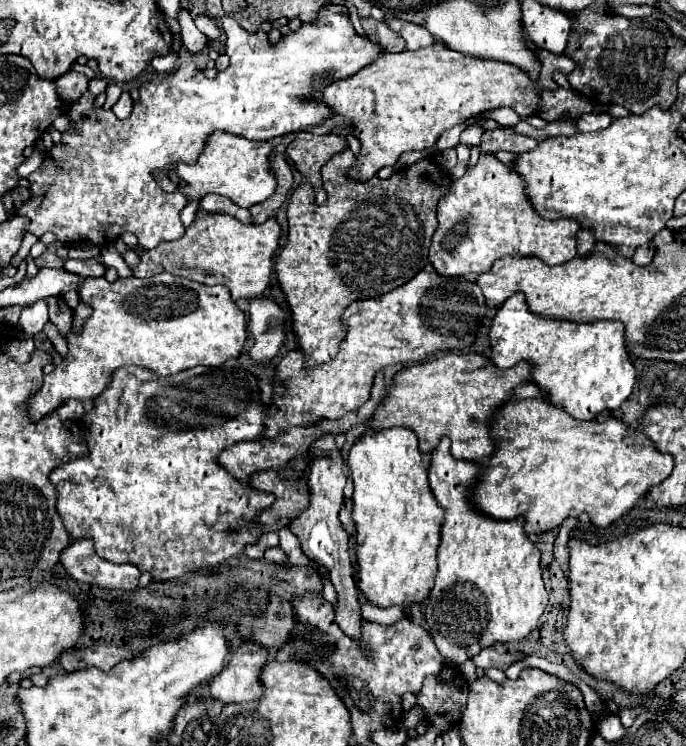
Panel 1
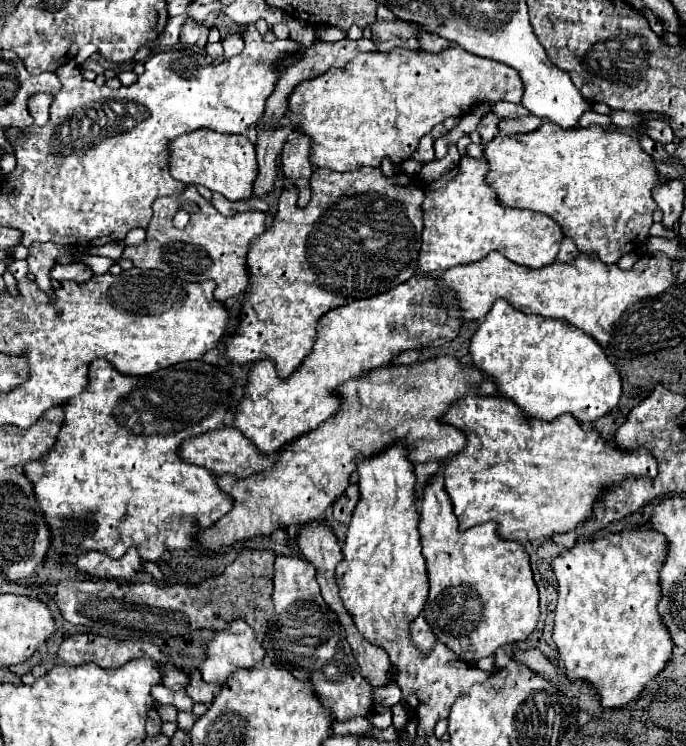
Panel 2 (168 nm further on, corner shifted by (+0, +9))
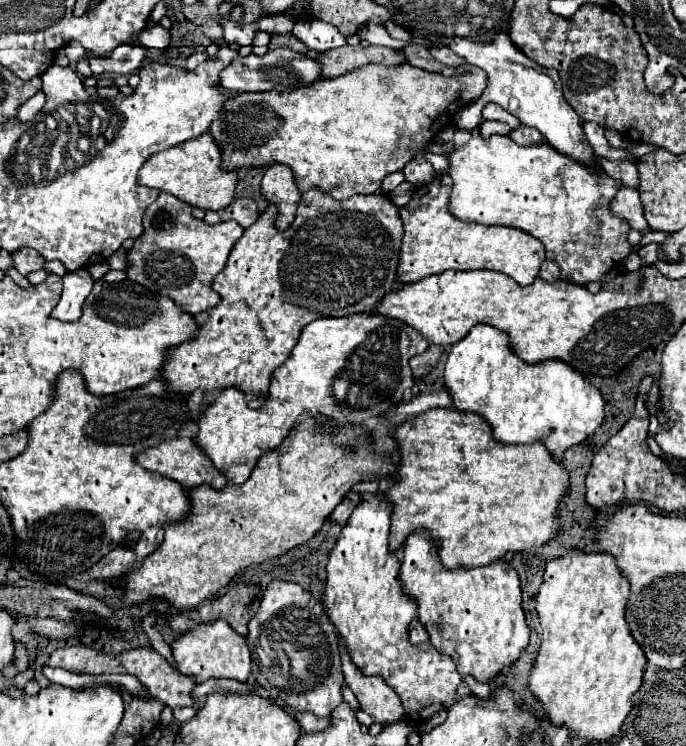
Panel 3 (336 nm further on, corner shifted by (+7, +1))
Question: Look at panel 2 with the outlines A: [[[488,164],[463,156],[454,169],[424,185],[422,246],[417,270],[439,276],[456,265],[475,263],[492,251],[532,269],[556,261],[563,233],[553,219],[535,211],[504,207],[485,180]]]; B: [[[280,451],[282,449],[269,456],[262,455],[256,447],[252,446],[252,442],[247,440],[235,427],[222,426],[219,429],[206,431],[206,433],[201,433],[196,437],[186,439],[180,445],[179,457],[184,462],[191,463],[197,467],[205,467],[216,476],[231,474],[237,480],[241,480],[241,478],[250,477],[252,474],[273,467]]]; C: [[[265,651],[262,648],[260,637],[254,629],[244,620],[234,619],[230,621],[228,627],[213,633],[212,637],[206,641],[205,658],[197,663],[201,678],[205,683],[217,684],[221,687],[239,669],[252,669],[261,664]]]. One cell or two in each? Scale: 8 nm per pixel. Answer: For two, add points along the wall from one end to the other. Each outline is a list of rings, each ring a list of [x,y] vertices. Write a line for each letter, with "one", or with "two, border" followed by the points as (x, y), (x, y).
A: one
B: one
C: one

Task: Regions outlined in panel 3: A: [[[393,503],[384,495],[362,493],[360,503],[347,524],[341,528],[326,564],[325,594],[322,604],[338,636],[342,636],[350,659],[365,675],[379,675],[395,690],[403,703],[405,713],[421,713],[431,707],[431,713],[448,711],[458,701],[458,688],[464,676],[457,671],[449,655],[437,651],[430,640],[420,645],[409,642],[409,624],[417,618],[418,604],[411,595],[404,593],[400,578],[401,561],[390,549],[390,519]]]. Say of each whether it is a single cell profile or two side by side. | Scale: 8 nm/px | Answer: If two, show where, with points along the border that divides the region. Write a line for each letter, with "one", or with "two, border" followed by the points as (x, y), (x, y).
A: one

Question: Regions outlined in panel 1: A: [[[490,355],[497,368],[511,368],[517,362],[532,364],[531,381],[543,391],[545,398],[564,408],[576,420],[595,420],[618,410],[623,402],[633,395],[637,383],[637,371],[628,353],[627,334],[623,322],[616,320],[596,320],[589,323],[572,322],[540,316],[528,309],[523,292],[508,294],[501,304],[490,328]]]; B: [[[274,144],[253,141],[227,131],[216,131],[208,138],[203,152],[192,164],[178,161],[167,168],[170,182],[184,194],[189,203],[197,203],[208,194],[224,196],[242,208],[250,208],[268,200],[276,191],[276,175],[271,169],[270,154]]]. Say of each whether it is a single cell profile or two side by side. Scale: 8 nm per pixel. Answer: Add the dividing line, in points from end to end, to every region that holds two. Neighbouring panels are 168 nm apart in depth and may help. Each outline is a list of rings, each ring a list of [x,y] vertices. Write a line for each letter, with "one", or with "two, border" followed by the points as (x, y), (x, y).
A: one
B: one

